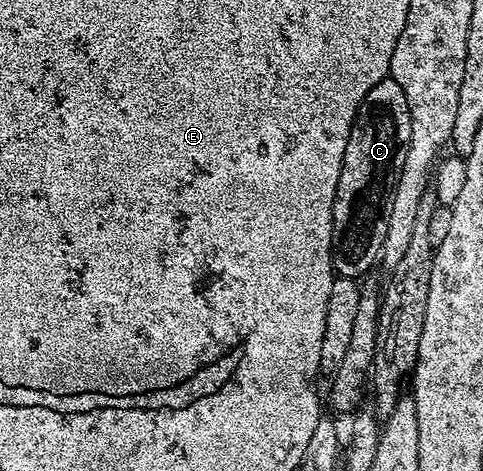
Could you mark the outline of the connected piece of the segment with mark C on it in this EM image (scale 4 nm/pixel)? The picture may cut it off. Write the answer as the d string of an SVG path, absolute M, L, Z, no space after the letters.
M387 76L379 83L375 83L375 87L371 87L371 91L367 91L367 95L357 112L357 118L353 121L351 135L347 139L347 151L343 155L343 167L339 171L339 183L337 184L337 194L333 204L333 272L336 276L361 279L361 276L373 264L378 264L381 248L383 247L383 239L387 239L387 219L391 219L391 203L395 199L395 183L399 183L399 171L403 171L403 163L407 160L407 147L410 143L411 111L407 107L407 95L403 95L403 87L399 87L399 83L395 83L393 77Z

